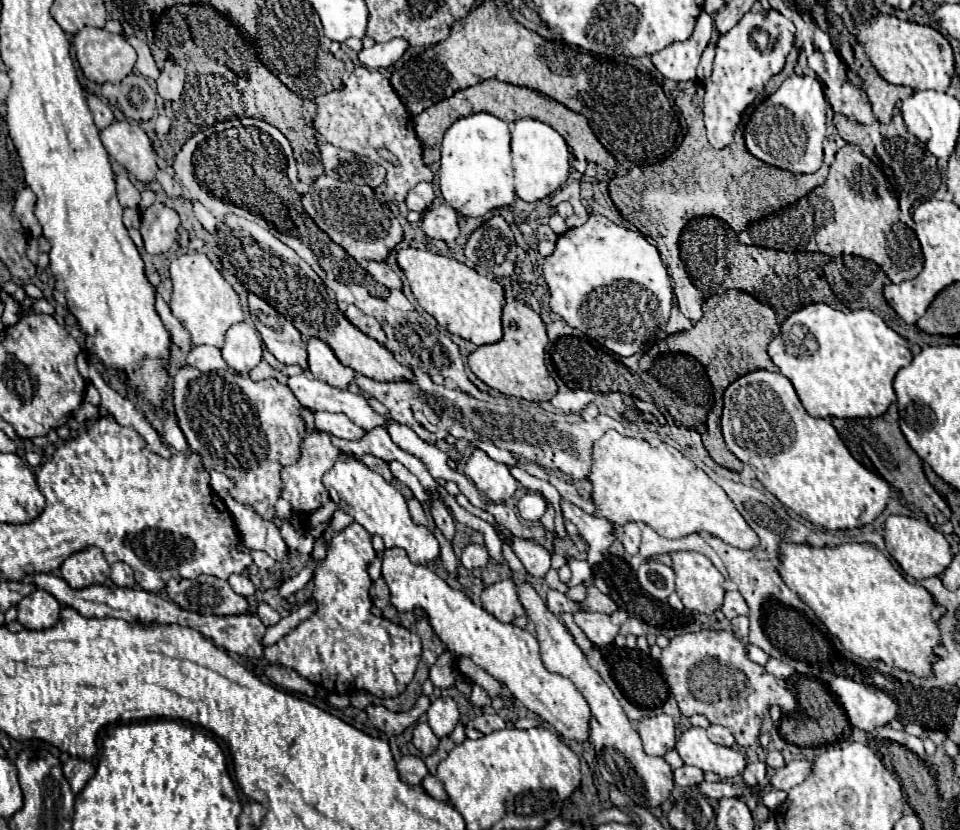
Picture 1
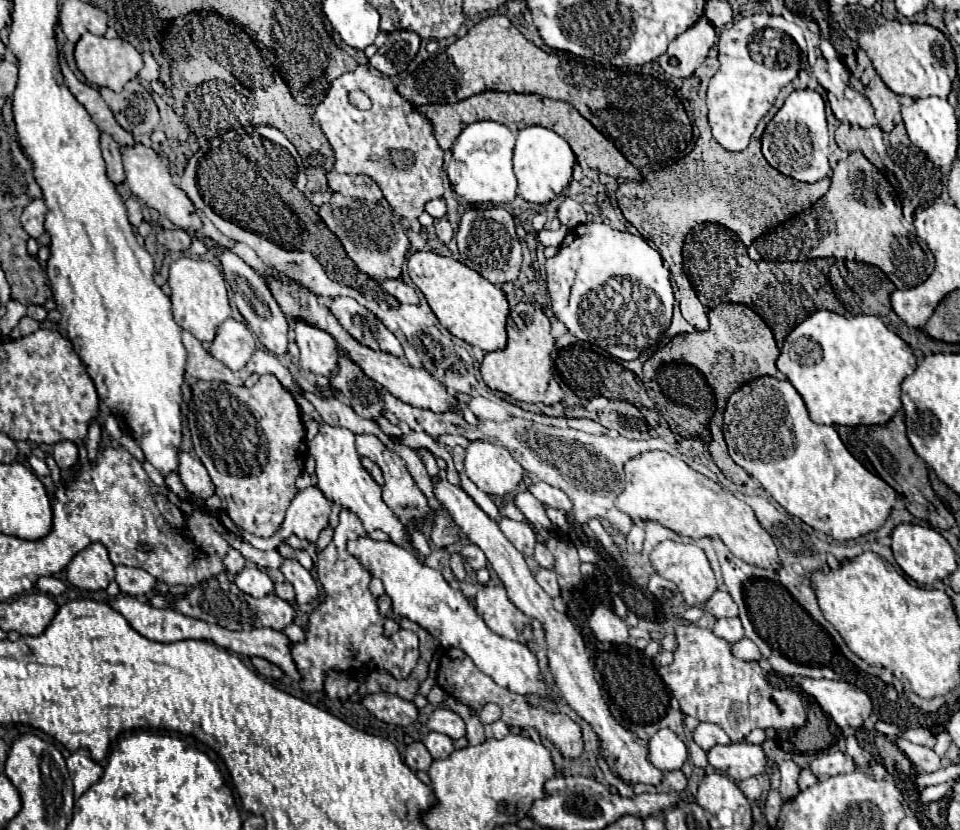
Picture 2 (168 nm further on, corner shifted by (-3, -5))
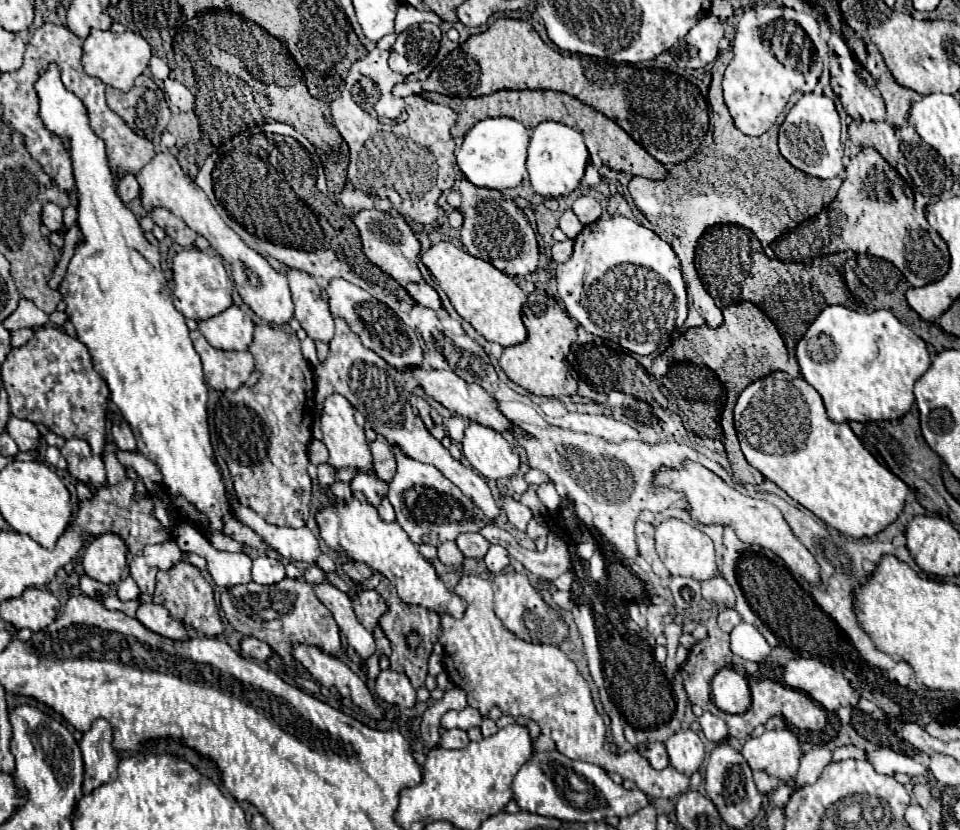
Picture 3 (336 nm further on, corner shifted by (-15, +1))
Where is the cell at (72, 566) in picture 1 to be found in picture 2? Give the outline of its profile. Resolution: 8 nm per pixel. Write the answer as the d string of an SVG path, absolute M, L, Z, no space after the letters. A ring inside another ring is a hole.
M99 542L83 548L67 566L67 580L81 590L105 590L113 578L115 566Z

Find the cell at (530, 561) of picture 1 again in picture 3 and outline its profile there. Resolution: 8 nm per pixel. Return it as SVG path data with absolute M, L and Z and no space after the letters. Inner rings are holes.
M503 496L503 498L501 498L501 510L507 514L509 522L511 522L517 530L521 530L521 532L525 532L529 520L533 518L533 514L531 514L531 510L529 510L527 506L523 506L521 502L515 502L515 500L509 498L509 496Z

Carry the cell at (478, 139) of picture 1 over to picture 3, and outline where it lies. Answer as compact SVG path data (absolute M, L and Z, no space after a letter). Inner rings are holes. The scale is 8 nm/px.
M487 118L477 122L463 140L463 146L457 154L457 166L463 176L483 188L507 190L521 184L525 178L525 160L527 160L527 144L531 138L531 130L513 118Z

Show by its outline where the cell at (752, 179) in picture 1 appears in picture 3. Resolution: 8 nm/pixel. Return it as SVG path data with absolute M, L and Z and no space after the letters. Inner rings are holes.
M732 51L720 53L711 70L712 80L707 100L713 110L713 144L701 150L697 156L689 158L687 162L675 164L669 170L667 178L659 182L647 180L643 176L635 176L629 182L629 192L635 206L655 228L659 228L659 232L667 232L659 236L671 244L677 258L681 260L689 300L711 328L721 326L723 314L703 288L695 270L695 246L705 228L715 224L737 224L751 230L759 238L761 246L767 248L777 236L785 234L787 230L793 230L797 224L829 206L841 186L841 178L811 178L809 174L795 170L781 156L777 148L777 130L781 118L769 132L755 138L745 136L735 128L733 118L725 106L721 86L724 71L732 58Z

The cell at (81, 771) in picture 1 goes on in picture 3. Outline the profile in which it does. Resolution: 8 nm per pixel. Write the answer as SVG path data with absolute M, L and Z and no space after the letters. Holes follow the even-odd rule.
M105 718L95 720L91 728L83 734L79 746L85 764L85 778L83 778L85 792L91 792L115 780L119 756L113 750L111 742L113 742L113 728Z

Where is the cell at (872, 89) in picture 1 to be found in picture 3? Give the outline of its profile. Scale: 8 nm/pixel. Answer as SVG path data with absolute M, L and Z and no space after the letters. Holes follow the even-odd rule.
M875 46L867 48L867 70L875 78L875 86L887 104L887 122L895 128L907 126L909 108L911 108L917 94L895 82L895 78L887 70L887 66Z

